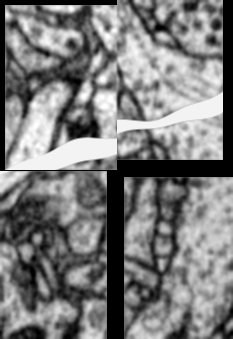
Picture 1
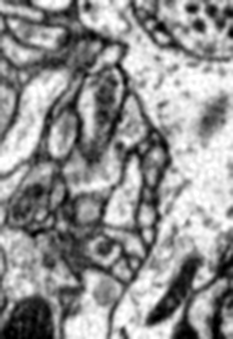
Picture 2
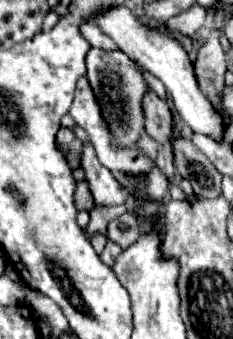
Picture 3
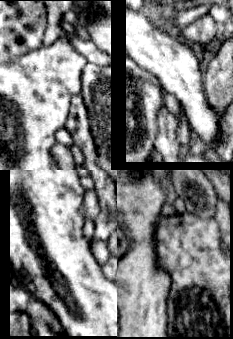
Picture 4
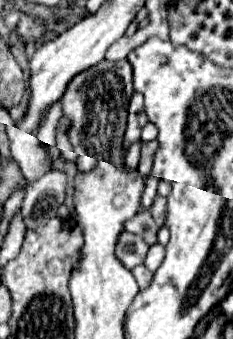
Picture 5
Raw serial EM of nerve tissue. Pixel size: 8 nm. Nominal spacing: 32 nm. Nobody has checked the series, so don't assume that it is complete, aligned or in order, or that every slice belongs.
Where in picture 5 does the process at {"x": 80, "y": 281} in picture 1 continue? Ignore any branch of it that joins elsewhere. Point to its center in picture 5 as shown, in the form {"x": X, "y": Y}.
{"x": 132, "y": 250}

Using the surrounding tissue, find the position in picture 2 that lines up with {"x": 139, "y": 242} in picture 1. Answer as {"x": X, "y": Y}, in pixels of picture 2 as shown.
{"x": 126, "y": 213}

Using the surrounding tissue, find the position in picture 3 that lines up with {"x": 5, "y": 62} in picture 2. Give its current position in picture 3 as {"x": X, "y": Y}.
{"x": 202, "y": 31}

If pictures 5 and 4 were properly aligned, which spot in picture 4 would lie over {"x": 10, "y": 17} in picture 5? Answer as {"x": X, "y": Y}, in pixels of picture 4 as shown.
{"x": 219, "y": 13}

